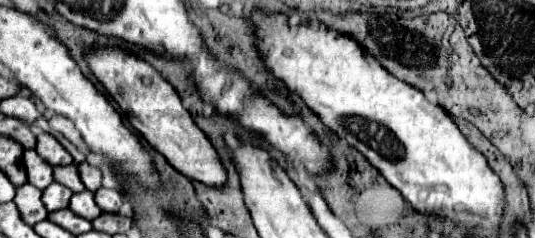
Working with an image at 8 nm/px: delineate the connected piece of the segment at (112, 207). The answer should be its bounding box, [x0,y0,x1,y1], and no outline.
[94,187,124,213]

